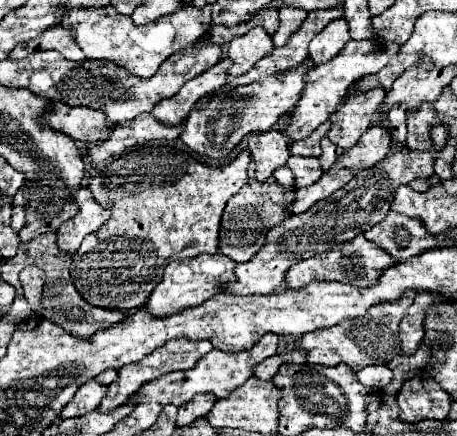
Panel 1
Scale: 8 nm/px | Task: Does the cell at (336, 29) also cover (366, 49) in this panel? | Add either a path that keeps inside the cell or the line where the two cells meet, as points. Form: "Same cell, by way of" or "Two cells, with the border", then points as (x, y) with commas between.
Two cells, with the border (314, 65), (324, 64), (338, 56), (347, 45), (347, 42), (352, 39)

